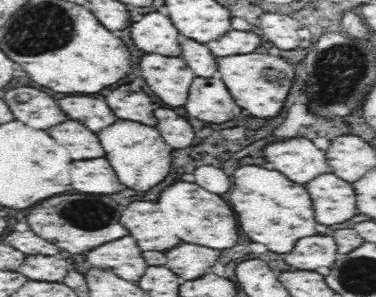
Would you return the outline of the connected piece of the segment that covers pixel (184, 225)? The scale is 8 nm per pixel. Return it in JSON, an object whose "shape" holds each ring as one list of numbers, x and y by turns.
{"shape":[[179,181,169,185,159,193,157,207,161,207,161,215,169,219,169,227,173,227,173,235,185,243,195,243,211,249,227,249,233,247,239,239,237,219,231,207,219,195,207,193,195,183]]}

